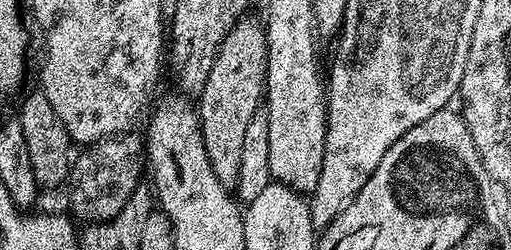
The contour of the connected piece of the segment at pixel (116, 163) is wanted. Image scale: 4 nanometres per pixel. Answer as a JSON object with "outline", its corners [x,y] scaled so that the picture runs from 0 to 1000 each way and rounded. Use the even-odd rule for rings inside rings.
{"outline":[[[254,532],[198,548],[166,588],[151,640],[147,628],[133,700],[133,800],[139,840],[135,852],[151,884],[207,884],[227,864],[274,736],[274,696],[278,680],[282,688],[286,640],[284,572],[272,540],[268,548]]]}

